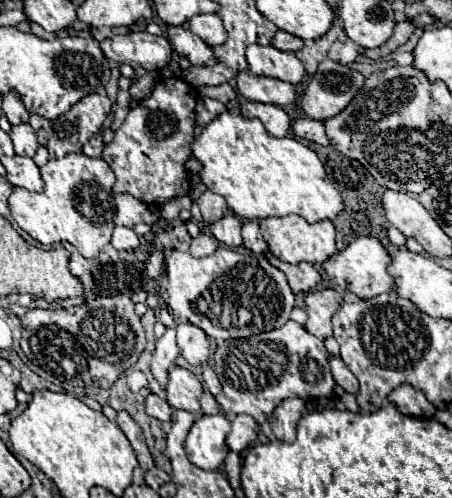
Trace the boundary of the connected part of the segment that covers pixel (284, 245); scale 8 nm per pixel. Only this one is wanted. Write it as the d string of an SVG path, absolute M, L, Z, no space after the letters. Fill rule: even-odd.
M297 214L281 216L281 218L265 218L261 220L261 234L269 246L269 254L279 258L281 262L289 264L299 264L299 262L309 262L309 264L323 264L329 256L337 252L335 248L335 226L331 220L321 220L315 224L309 224L305 218Z

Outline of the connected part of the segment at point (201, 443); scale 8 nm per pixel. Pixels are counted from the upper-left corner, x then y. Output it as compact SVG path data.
M221 414L199 418L191 426L185 440L185 452L189 460L203 470L217 470L229 452L225 444L229 430L231 424Z

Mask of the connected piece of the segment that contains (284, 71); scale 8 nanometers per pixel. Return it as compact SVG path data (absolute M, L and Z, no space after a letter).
M251 44L247 48L247 62L253 74L279 78L289 84L299 84L305 78L305 68L295 52L281 52L273 46Z

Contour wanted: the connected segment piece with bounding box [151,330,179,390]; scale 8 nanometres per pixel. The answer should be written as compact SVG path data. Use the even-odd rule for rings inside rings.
M167 330L165 336L161 336L157 340L157 348L155 348L155 354L153 354L153 360L151 360L151 372L155 376L155 380L159 382L159 386L165 390L165 384L167 384L167 374L171 370L171 360L175 356L179 356L179 350L175 350L177 344L175 344L175 332L173 330Z

